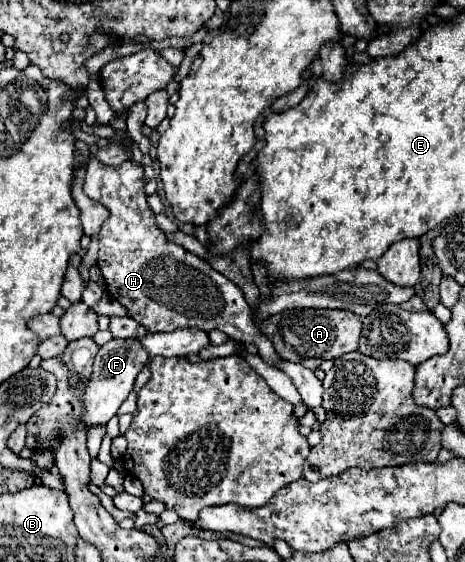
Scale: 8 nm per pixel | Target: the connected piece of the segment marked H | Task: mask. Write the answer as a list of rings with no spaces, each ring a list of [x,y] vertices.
[[[90,160],[86,168],[86,196],[100,202],[110,212],[108,220],[100,228],[98,252],[98,268],[106,282],[108,294],[118,300],[128,310],[128,316],[140,322],[148,332],[172,332],[178,328],[200,328],[210,332],[212,328],[218,328],[242,344],[256,344],[258,354],[266,364],[280,366],[280,370],[292,378],[310,410],[320,406],[322,382],[312,370],[300,364],[290,364],[276,354],[272,342],[252,320],[252,308],[244,300],[242,290],[226,276],[216,272],[206,260],[166,240],[154,222],[154,212],[146,202],[142,176],[144,170],[132,160],[126,160],[118,166],[104,166],[96,160]]]

